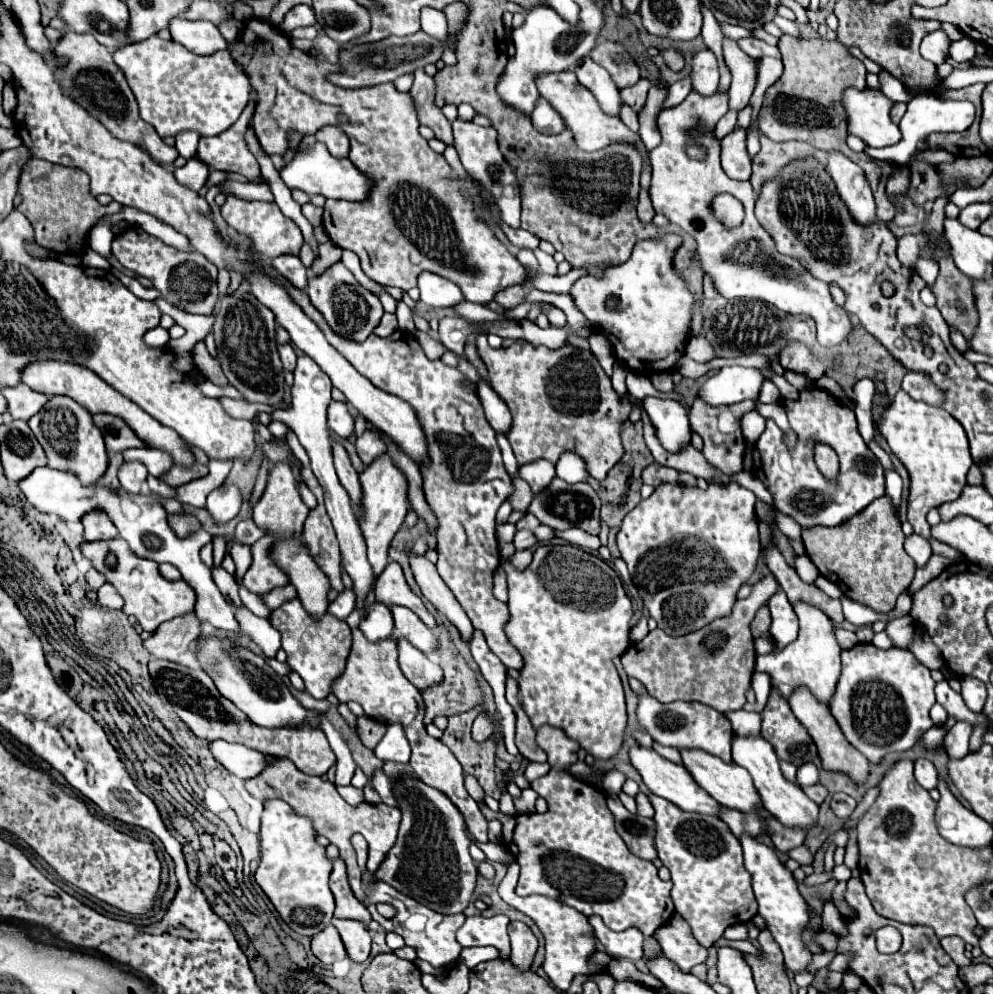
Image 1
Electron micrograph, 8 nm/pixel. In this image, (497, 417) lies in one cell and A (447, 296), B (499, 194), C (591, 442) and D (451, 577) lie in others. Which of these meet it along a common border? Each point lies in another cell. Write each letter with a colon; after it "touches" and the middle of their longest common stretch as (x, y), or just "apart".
A: apart
B: apart
C: touches (506, 406)
D: touches (484, 411)

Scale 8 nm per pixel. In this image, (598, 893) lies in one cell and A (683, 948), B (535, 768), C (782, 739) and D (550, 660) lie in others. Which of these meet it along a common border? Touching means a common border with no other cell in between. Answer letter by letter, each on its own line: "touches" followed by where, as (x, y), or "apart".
A: touches (662, 924)
B: touches (543, 775)
C: apart
D: touches (563, 731)

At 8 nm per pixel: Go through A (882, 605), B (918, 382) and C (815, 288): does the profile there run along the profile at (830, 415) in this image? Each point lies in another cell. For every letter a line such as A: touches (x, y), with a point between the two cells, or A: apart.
A: touches (845, 520)
B: apart
C: apart

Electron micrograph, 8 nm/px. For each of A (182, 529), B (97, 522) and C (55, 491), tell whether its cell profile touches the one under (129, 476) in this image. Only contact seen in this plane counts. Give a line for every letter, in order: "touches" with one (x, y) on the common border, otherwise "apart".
A: apart
B: apart
C: touches (131, 492)

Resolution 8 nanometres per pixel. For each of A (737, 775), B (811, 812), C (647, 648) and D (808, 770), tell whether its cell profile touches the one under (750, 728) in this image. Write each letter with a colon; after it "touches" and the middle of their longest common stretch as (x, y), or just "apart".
A: apart
B: touches (746, 735)
C: touches (732, 710)
D: apart

